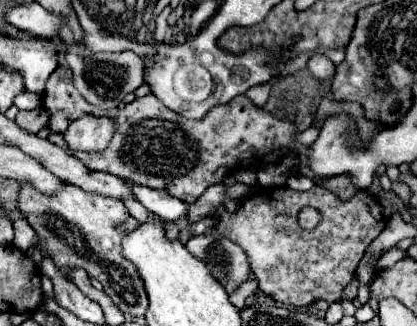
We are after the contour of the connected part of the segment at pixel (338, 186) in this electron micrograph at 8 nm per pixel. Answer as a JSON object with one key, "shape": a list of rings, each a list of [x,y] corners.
{"shape":[[[339,175],[339,177],[331,177],[331,179],[319,179],[319,185],[337,193],[341,199],[349,199],[357,191],[357,187],[351,183],[351,179],[347,175]]]}

